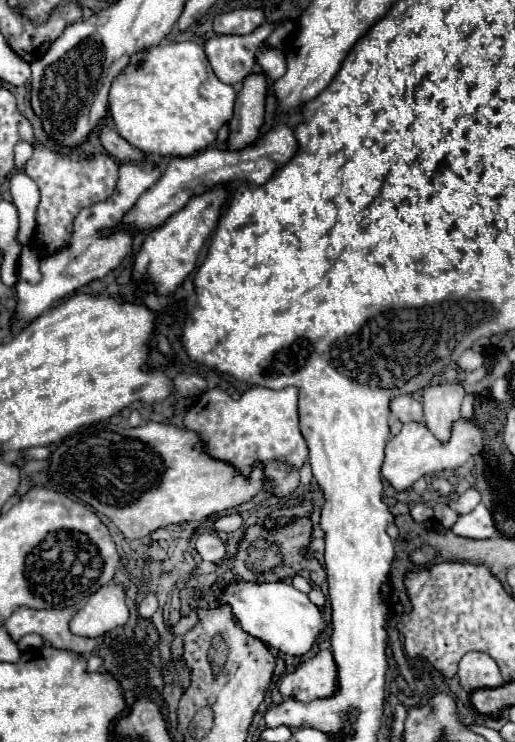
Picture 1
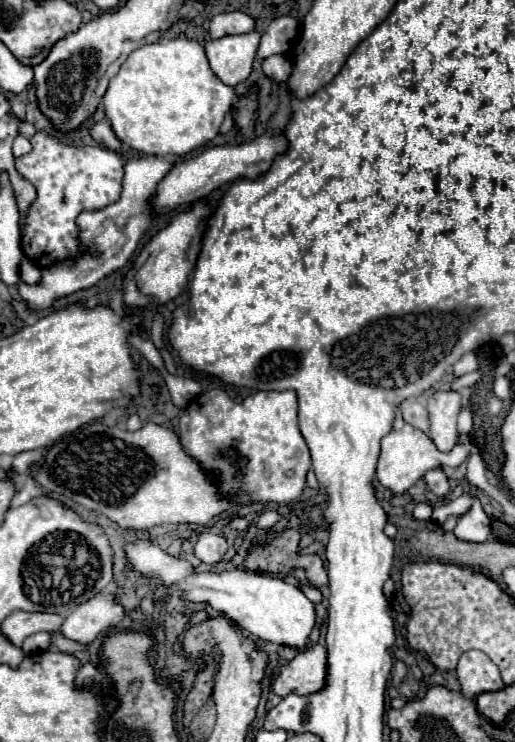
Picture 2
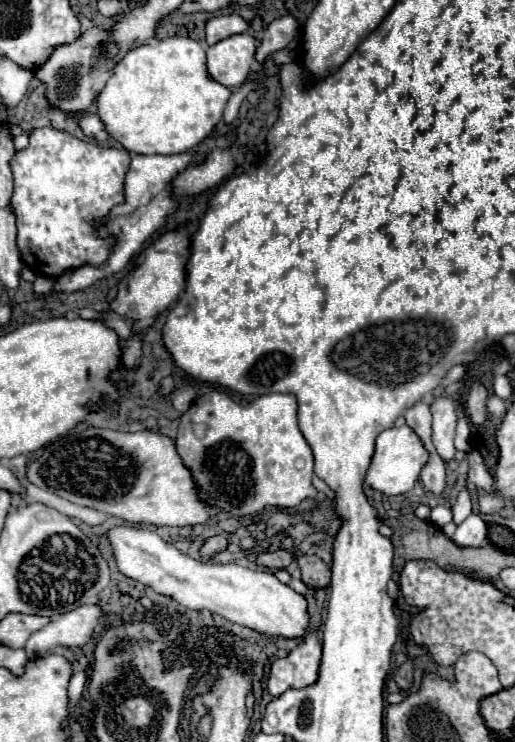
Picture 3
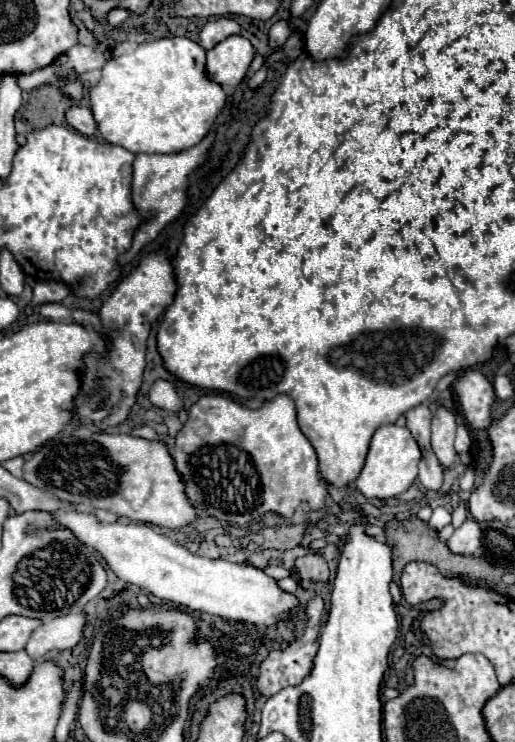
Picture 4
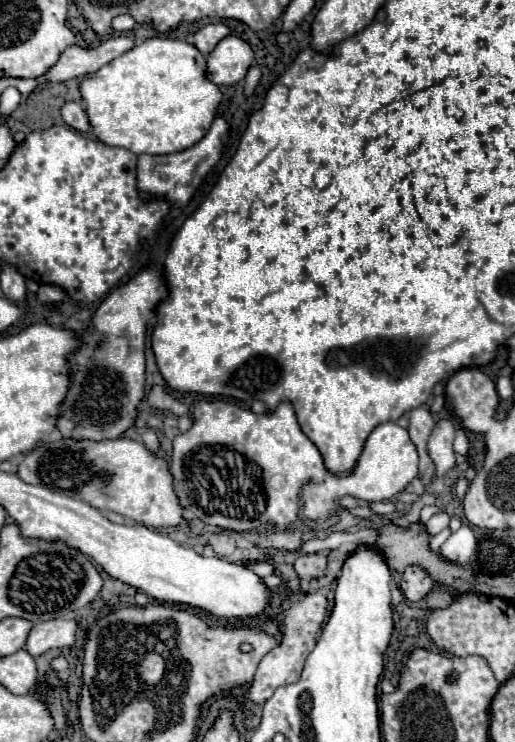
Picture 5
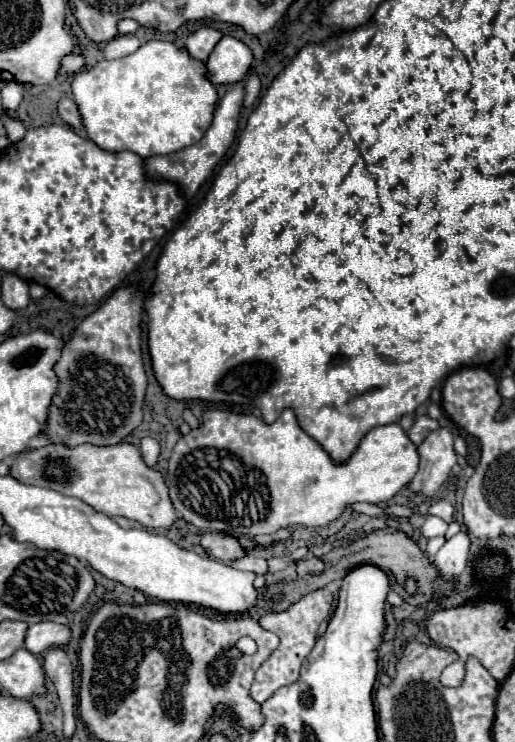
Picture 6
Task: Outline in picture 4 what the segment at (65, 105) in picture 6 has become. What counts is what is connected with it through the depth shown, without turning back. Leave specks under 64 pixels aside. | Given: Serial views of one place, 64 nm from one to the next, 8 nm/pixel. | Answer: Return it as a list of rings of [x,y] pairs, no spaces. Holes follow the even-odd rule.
[[[72,106],[68,112],[66,112],[66,120],[70,122],[70,126],[74,126],[80,134],[84,136],[98,136],[98,126],[96,126],[96,120],[92,116],[92,110],[86,108],[86,106]]]

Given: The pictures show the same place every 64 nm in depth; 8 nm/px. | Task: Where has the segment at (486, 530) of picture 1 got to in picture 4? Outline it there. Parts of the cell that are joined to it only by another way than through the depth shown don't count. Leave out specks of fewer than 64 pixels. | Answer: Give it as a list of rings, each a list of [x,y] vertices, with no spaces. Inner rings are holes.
[[[468,518],[454,534],[452,538],[446,542],[448,548],[456,554],[484,554],[484,544],[482,544],[482,536],[484,536],[484,530],[482,526],[474,520],[474,518]]]

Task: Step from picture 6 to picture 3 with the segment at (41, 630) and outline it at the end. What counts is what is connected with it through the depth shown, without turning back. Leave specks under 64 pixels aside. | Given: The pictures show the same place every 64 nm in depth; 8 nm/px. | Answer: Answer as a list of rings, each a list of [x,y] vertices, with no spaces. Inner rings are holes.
[[[86,604],[80,606],[42,630],[34,632],[28,642],[26,642],[26,654],[28,658],[36,656],[46,656],[50,648],[54,646],[64,646],[64,648],[74,648],[74,646],[84,646],[86,642],[92,640],[94,628],[104,620],[104,610],[98,604]]]

